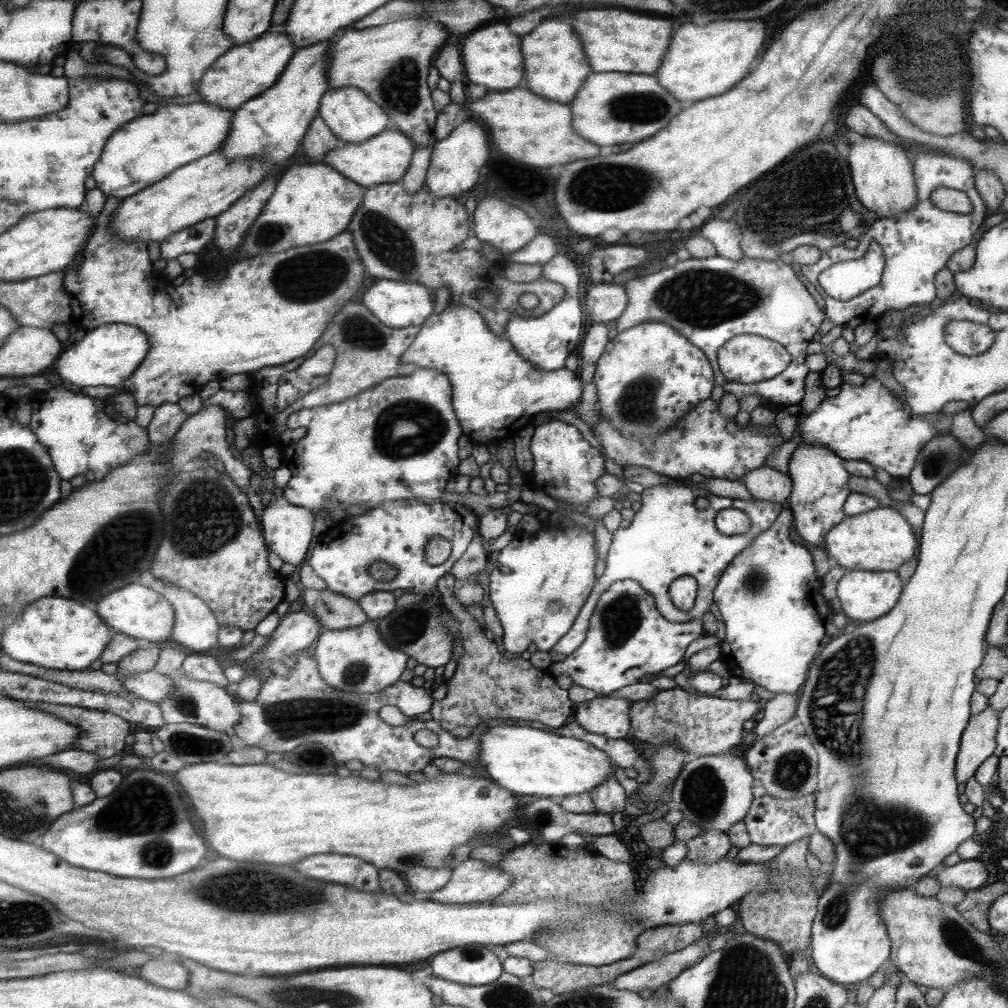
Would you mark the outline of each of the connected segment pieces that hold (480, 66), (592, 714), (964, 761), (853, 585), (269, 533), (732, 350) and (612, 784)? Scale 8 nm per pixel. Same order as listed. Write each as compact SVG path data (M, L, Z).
M493 24L483 30L475 30L461 48L461 60L465 68L465 76L473 84L481 84L491 90L510 90L519 86L523 80L523 64L519 38L507 30L503 24Z
M596 696L575 706L575 723L591 734L607 739L626 739L629 732L627 701L618 697Z
M987 704L983 712L971 716L970 724L962 732L962 745L959 748L955 767L956 780L963 786L985 759L994 755L997 747L997 711Z
M848 571L836 584L835 596L839 598L840 612L851 620L873 620L886 615L898 602L902 592L903 581L893 571Z
M282 495L263 507L261 524L266 543L285 564L301 565L307 556L313 518L309 510L291 504Z
M741 334L731 338L719 347L718 369L729 382L755 384L781 374L790 363L791 355L778 343L754 335Z
M613 775L608 776L598 787L592 788L589 792L594 812L611 815L622 813L625 806L625 792L623 788L615 782Z

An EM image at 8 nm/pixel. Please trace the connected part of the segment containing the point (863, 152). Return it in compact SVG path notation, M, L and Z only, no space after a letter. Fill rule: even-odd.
M862 136L862 142L851 144L847 150L855 196L863 209L877 218L901 215L913 209L918 202L917 185L914 183L913 161L901 145L891 140L879 140L877 136Z

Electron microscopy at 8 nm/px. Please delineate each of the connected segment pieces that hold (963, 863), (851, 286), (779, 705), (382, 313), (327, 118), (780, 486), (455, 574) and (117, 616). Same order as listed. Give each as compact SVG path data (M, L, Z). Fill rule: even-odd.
M977 859L961 860L950 867L943 867L934 873L940 888L954 886L965 893L975 891L987 878L987 869L982 861Z
M871 242L870 248L863 258L833 264L829 269L822 271L818 275L818 283L827 296L845 302L857 296L860 292L864 292L863 290L871 288L871 286L865 286L865 288L863 288L863 284L875 284L875 276L879 276L881 270L884 270L884 257L882 251L877 243Z
M785 693L775 694L769 701L763 702L761 710L763 718L759 722L755 722L752 728L755 740L763 739L767 734L771 734L775 728L793 718L795 706L797 706L796 702L795 696Z
M377 280L363 296L363 305L378 317L381 324L389 328L417 327L423 324L432 314L434 295L425 285L416 282L393 282L393 280Z
M341 87L329 89L323 94L319 104L318 115L329 127L329 130L346 143L362 143L381 132L387 124L387 115L362 90L357 87Z
M765 465L744 474L741 484L752 498L771 501L773 504L788 500L793 487L793 481L787 474Z
M475 533L471 536L465 552L451 565L448 573L454 580L474 577L479 570L483 569L487 558L488 554L482 547L482 538Z
M129 584L127 588L109 594L99 602L97 612L106 620L114 633L123 633L134 639L142 638L161 644L172 638L175 628L175 607L171 601L149 586Z

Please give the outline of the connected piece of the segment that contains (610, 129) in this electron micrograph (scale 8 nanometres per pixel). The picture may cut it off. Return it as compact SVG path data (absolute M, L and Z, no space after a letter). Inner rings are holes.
M594 70L587 75L586 82L581 90L569 103L571 112L575 116L571 121L574 131L585 140L595 143L597 146L613 146L623 142L641 142L659 132L667 126L671 118L679 112L679 102L662 85L654 75L623 74L621 72L596 73Z

